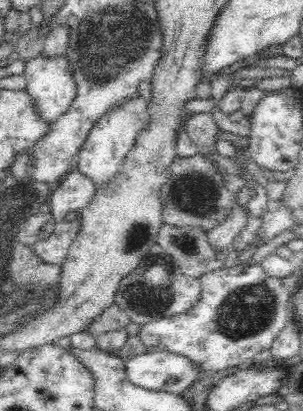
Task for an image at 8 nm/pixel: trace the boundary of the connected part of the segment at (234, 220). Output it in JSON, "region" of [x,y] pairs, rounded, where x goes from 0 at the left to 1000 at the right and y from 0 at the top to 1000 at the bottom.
{"region":[[[805,489],[782,491],[766,509],[766,523],[726,543],[726,547],[683,560],[686,591],[703,601],[706,611],[733,611],[736,606],[756,606],[779,582],[779,572],[799,562],[812,550],[818,511],[809,504]]]}

